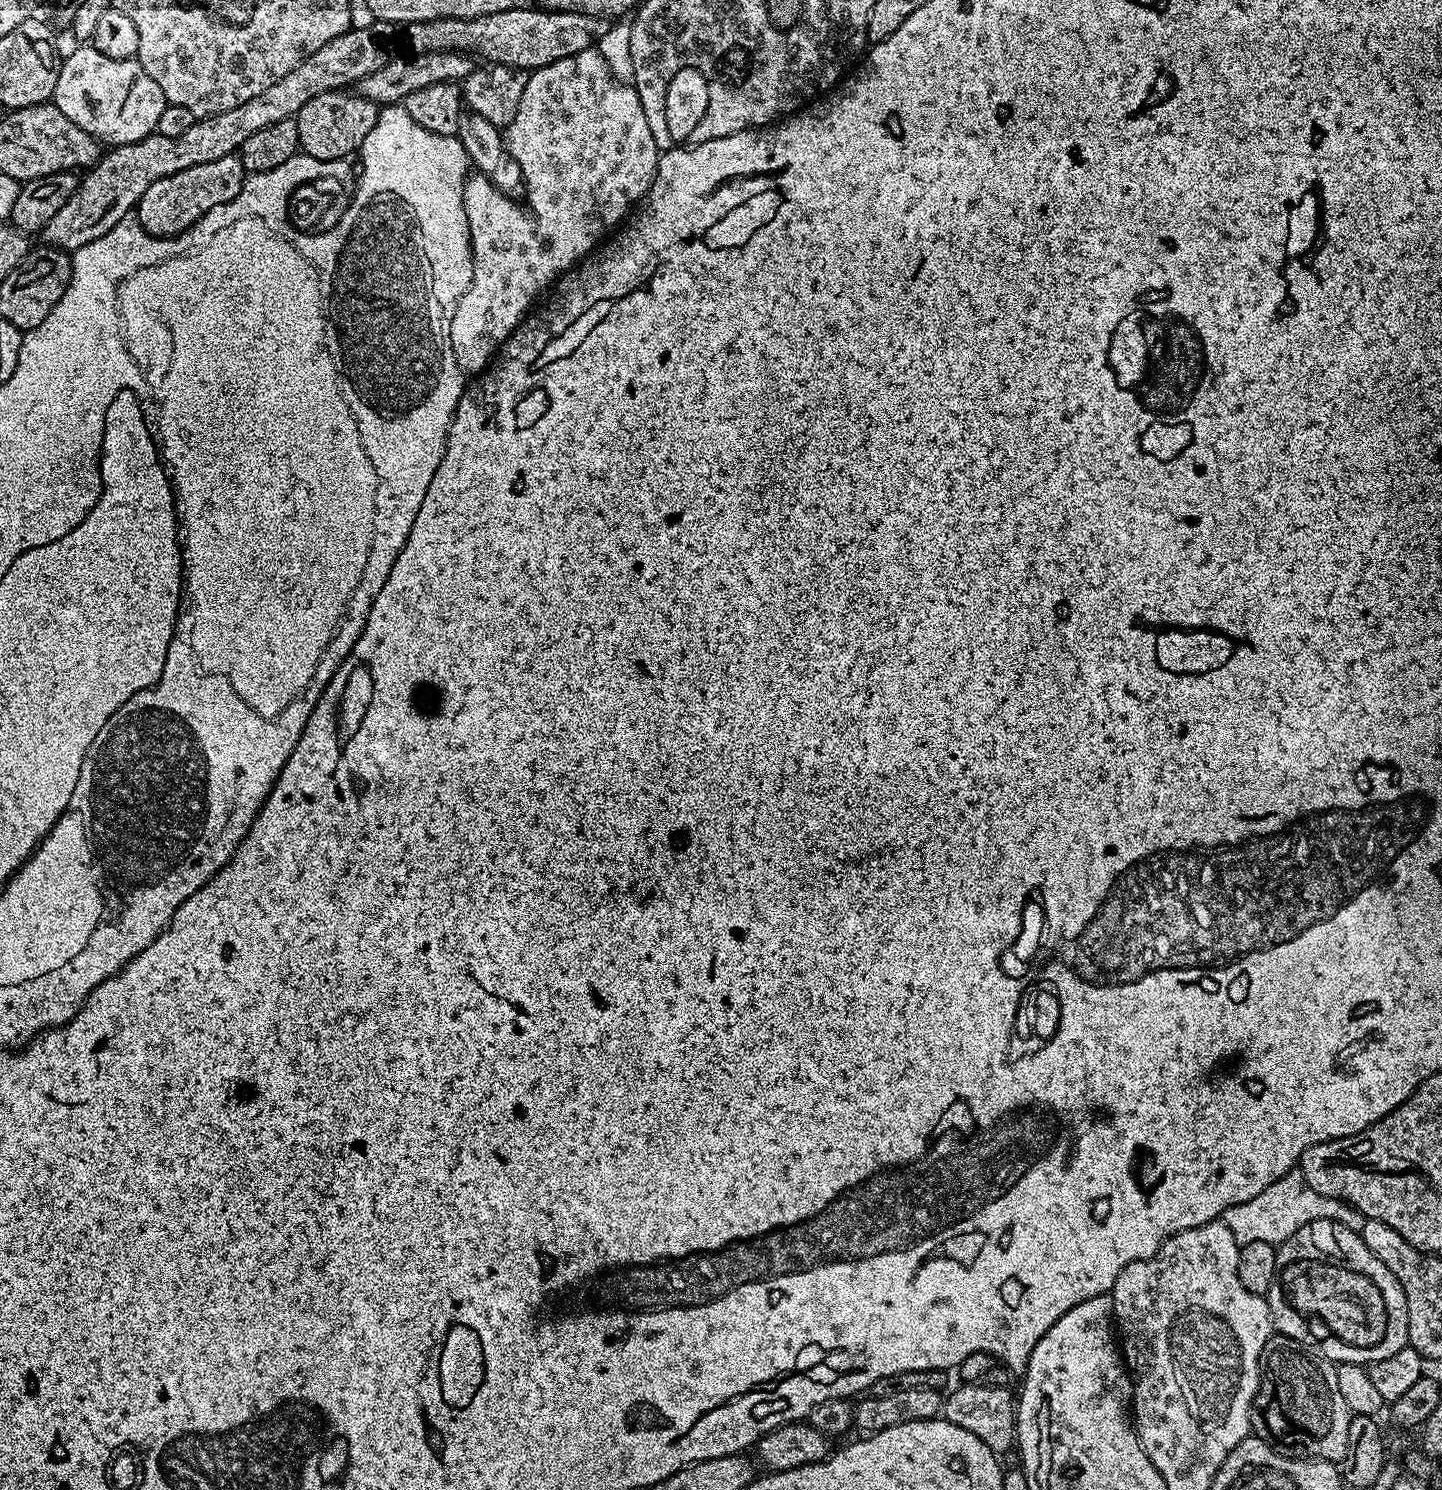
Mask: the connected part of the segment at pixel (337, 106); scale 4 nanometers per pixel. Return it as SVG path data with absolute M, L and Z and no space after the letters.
M348 90L318 94L318 98L310 98L310 102L302 106L294 119L303 155L319 160L344 160L351 152L360 152L366 134L370 134L378 122L380 108L362 95L352 94Z

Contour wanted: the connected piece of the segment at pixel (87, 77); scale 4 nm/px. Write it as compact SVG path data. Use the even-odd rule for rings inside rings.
M76 46L69 56L65 55L60 62L58 70L58 86L54 86L51 103L55 104L74 126L86 130L97 142L108 146L117 144L133 144L142 138L153 135L157 131L158 120L165 107L169 105L167 98L162 94L162 89L150 74L140 64L139 60L119 60L106 58L106 54L98 54L90 46Z

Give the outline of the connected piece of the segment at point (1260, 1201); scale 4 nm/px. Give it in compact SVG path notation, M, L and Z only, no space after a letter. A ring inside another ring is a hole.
M1293 1170L1266 1186L1266 1190L1258 1194L1258 1198L1250 1198L1250 1202L1227 1208L1222 1223L1230 1230L1230 1234L1234 1234L1239 1245L1246 1242L1270 1242L1279 1246L1285 1244L1298 1230L1302 1230L1302 1226L1312 1220L1336 1220L1342 1226L1360 1233L1365 1219L1357 1208L1334 1198L1326 1198L1308 1188L1304 1184L1303 1175L1298 1170Z

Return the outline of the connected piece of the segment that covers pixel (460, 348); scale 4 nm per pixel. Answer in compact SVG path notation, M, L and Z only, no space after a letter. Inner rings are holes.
M595 47L582 50L578 54L570 54L570 58L550 62L550 66L535 69L528 77L526 90L522 90L522 102L518 102L518 114L514 114L514 122L510 122L502 133L504 147L508 149L514 162L521 167L524 175L524 191L532 216L528 212L523 212L516 205L518 203L513 197L500 193L484 175L472 174L465 180L464 209L468 223L468 236L472 239L474 271L471 285L465 288L464 295L456 304L456 313L450 326L450 340L454 346L454 358L458 362L461 372L465 374L483 372L492 363L496 353L500 351L500 347L512 337L517 328L523 325L526 317L531 313L528 311L531 310L532 303L544 291L547 293L556 281L563 277L565 272L575 269L629 215L627 212L631 210L632 204L634 208L643 201L650 190L653 178L656 177L656 163L660 161L660 152L654 142L654 134L650 134L650 122L646 122L646 114L642 110L642 102L638 98L635 87L631 83L616 79L608 68L606 58L602 58L602 54Z

